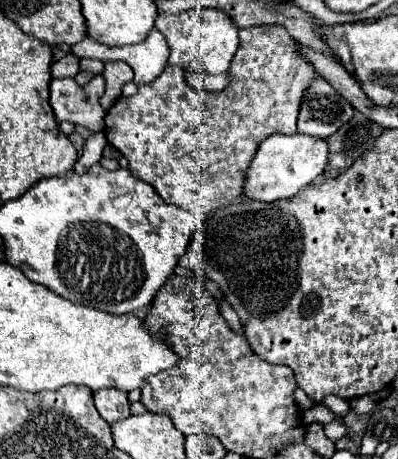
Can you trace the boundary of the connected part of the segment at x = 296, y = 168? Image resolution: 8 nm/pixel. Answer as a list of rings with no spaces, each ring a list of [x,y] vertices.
[[[273,134],[271,138],[263,140],[245,172],[243,182],[243,196],[247,200],[259,202],[275,202],[283,198],[293,198],[301,188],[309,186],[325,168],[327,164],[327,144],[321,138],[313,136],[283,136]]]

